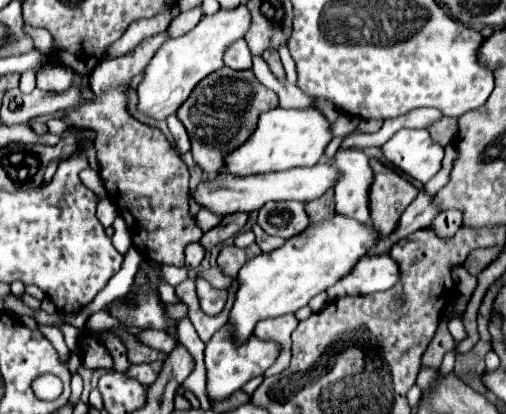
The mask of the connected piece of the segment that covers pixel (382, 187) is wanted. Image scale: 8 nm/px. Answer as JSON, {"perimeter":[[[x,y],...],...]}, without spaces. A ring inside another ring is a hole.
{"perimeter":[[[376,158],[370,160],[370,168],[374,170],[374,182],[368,194],[372,226],[380,234],[388,236],[394,232],[398,218],[406,206],[418,196],[418,190],[400,174],[382,166]]]}

